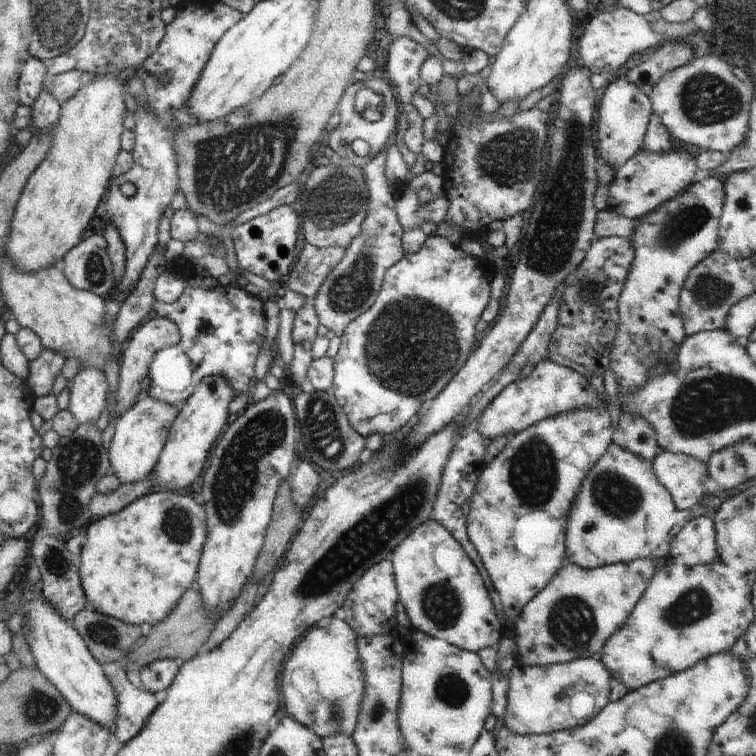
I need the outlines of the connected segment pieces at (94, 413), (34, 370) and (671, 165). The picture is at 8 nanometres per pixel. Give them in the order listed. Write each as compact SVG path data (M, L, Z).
M94 368L82 369L69 382L70 404L69 414L77 426L95 424L107 408L107 379L104 372Z
M44 349L39 358L29 362L29 376L26 384L34 398L52 393L54 382L65 360L59 353Z
M680 144L666 154L652 154L642 150L614 171L613 180L608 185L610 192L606 210L630 220L638 219L674 199L692 183L697 170L694 156L681 148Z

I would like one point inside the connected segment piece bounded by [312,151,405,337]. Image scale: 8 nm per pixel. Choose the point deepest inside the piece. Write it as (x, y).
(351, 289)

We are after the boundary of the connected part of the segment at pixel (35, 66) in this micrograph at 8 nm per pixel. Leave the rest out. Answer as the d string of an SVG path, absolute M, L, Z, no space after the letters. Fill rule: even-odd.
M30 57L22 66L18 84L18 97L21 105L31 106L40 95L49 75L40 59Z

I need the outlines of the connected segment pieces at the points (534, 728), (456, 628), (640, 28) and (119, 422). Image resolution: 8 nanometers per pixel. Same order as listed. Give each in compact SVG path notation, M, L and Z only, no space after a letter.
M598 657L579 658L569 663L558 663L552 666L524 666L522 670L515 666L508 674L508 708L505 724L508 730L530 736L530 734L552 734L561 730L570 730L584 726L591 718L574 718L570 714L570 700L576 692L588 692L596 700L596 710L601 711L610 702L610 672Z
M429 519L415 527L390 555L396 590L406 608L412 630L422 631L473 653L499 642L502 623L482 577L446 528Z
M616 6L612 12L598 9L592 13L590 22L584 27L578 43L578 54L584 61L585 68L592 74L602 74L602 72L612 72L618 70L628 58L637 52L647 48L658 47L668 41L666 36L656 34L651 28L651 19L636 14L626 7Z
M142 394L128 411L115 420L113 440L108 454L112 473L121 484L145 480L154 471L179 410L180 406L168 405L160 399Z

